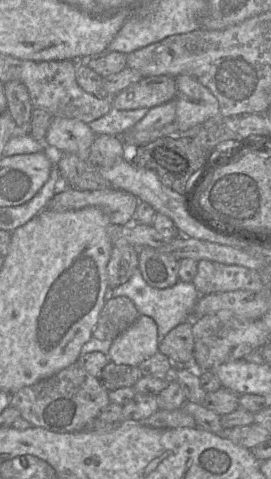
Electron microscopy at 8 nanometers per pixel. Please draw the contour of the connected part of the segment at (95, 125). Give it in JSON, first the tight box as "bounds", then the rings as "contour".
{"bounds":[88,108,148,136],"contour":[[[112,108],[106,115],[88,125],[96,135],[122,136],[130,132],[148,112],[147,108],[118,110]]]}

